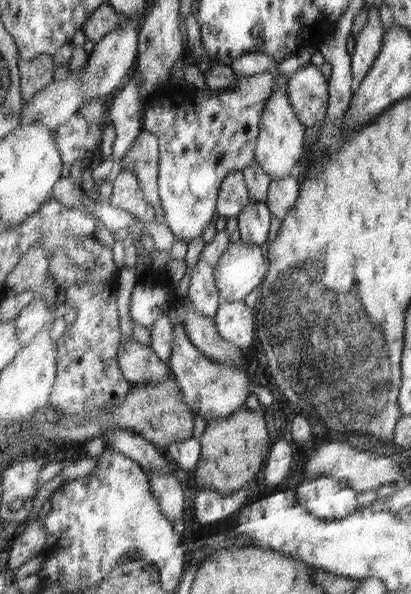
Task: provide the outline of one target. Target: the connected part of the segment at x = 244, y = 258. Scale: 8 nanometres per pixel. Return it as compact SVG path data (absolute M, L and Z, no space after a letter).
M242 240L230 243L216 267L215 278L222 298L228 302L242 301L262 286L270 267L262 247Z

